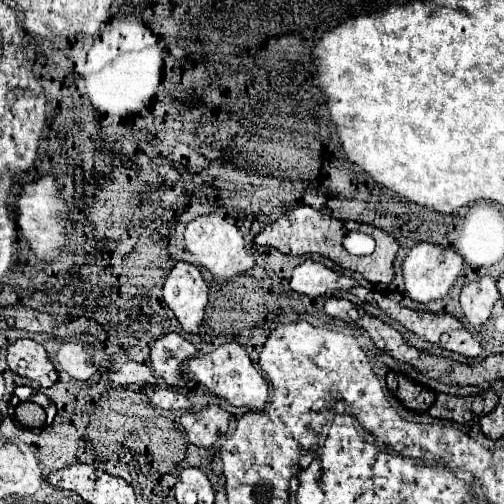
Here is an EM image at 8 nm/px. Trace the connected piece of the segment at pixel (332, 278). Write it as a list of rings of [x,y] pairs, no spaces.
[[[306,259],[292,271],[290,287],[296,293],[316,299],[316,297],[326,295],[336,289],[336,273],[328,267],[324,267],[322,263]]]

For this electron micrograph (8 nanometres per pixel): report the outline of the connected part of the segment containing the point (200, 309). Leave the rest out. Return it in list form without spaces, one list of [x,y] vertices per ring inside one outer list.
[[[178,261],[162,287],[162,297],[182,329],[186,333],[198,333],[208,303],[208,285],[200,269]]]

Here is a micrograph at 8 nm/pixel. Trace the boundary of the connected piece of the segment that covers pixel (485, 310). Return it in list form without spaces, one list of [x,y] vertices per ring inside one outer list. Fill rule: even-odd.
[[[482,277],[464,285],[460,293],[460,305],[466,321],[472,325],[474,331],[480,331],[480,327],[490,319],[492,307],[498,299],[500,293],[492,277]]]

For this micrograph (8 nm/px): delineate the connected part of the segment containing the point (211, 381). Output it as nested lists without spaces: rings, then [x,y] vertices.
[[[226,343],[204,357],[190,359],[190,373],[200,383],[204,383],[212,395],[226,399],[232,407],[256,407],[256,409],[266,407],[268,385],[260,375],[260,371],[252,365],[246,349],[238,343]]]

